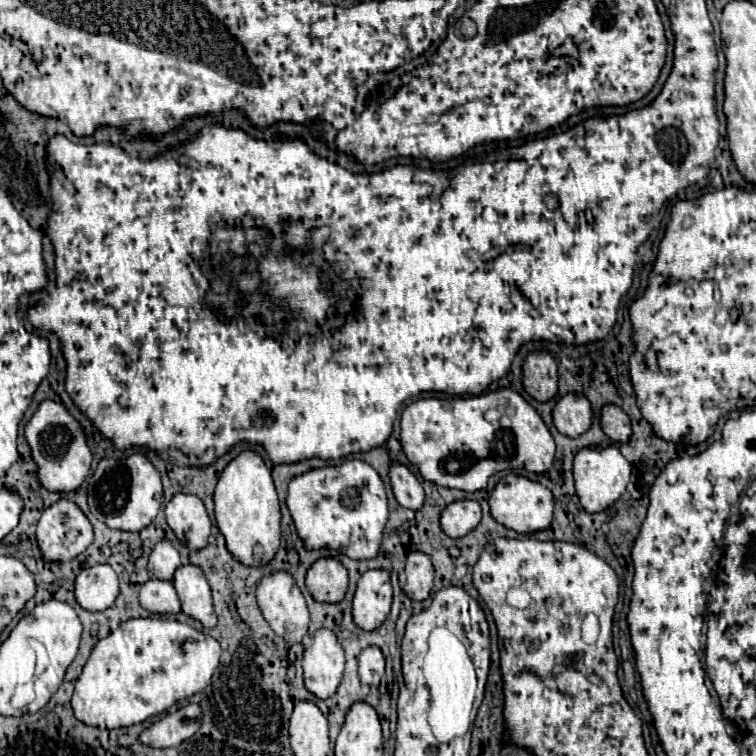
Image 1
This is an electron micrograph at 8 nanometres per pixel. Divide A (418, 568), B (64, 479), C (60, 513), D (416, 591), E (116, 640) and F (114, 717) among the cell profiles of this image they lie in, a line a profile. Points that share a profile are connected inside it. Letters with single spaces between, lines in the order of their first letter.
A D
B
C
E F

